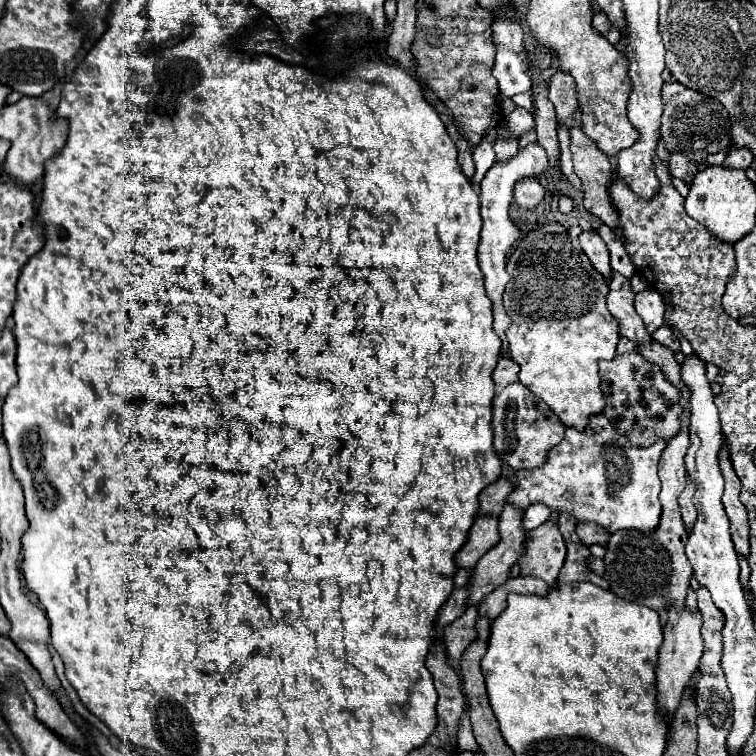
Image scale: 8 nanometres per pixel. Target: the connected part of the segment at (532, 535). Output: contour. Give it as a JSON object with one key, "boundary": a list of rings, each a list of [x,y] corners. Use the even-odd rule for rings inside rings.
{"boundary":[[[554,511],[544,525],[528,531],[526,553],[520,561],[522,575],[544,579],[548,585],[556,585],[566,557],[566,543],[558,529],[558,515],[560,513]]]}

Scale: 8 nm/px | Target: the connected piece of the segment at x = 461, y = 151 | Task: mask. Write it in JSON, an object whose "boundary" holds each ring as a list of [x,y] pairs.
{"boundary":[[[452,123],[448,125],[448,133],[450,133],[452,141],[454,141],[454,143],[456,143],[456,147],[458,147],[458,163],[460,163],[460,169],[462,169],[462,173],[468,177],[468,181],[472,181],[472,177],[474,177],[472,149],[470,149],[468,141],[466,141],[466,139],[462,139],[462,135],[458,133],[458,129],[456,129]]]}

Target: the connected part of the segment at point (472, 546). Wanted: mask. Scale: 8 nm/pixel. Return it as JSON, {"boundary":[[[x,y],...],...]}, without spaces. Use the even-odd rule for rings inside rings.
{"boundary":[[[480,515],[480,517],[476,517],[464,549],[460,549],[460,553],[456,555],[456,565],[462,567],[462,569],[474,567],[478,563],[478,559],[486,551],[490,551],[498,541],[500,541],[498,515]]]}

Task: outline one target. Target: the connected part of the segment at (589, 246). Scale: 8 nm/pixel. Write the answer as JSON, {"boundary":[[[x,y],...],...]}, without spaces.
{"boundary":[[[592,229],[592,231],[582,231],[582,235],[578,239],[580,239],[584,253],[592,261],[594,269],[598,269],[598,273],[602,273],[604,277],[610,277],[610,273],[612,273],[610,271],[610,257],[608,257],[606,243],[600,239],[600,235]]]}

